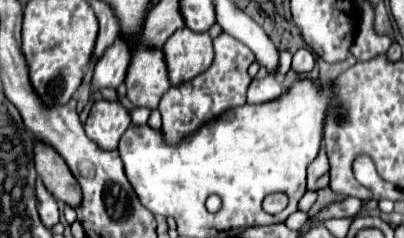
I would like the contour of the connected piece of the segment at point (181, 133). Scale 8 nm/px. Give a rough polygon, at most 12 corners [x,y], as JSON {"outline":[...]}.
{"outline":[[228,33],[194,81],[170,87],[158,111],[178,145],[246,103],[254,53]]}

